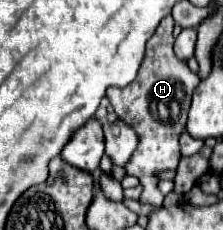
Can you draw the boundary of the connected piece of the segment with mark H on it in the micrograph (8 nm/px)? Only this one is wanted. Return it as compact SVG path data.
M166 16L146 44L144 62L140 66L136 80L126 88L108 88L106 92L116 116L126 124L130 124L140 138L136 152L126 164L126 172L140 180L142 184L140 202L150 208L160 208L164 200L164 194L158 190L158 174L164 170L174 170L178 166L180 160L178 136L186 128L188 104L192 92L200 82L200 78L188 68L188 64L174 54L172 28L174 20L172 16Z

